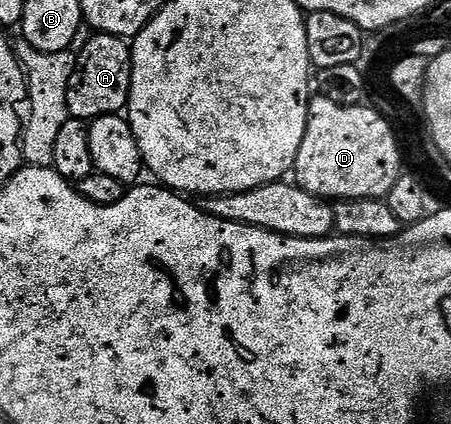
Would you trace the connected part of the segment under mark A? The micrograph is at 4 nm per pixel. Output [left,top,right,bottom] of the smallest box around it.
[68,33,132,120]

